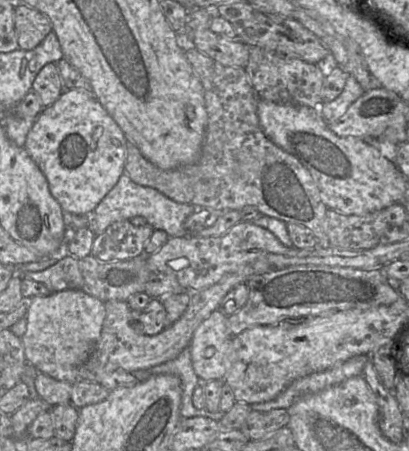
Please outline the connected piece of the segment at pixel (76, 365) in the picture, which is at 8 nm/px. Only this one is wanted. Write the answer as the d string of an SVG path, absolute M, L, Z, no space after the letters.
M66 289L55 291L45 297L31 298L25 316L26 332L21 337L27 362L32 364L40 373L56 380L76 382L79 380L81 368L89 360L90 354L100 339L105 316L105 303L81 290Z

